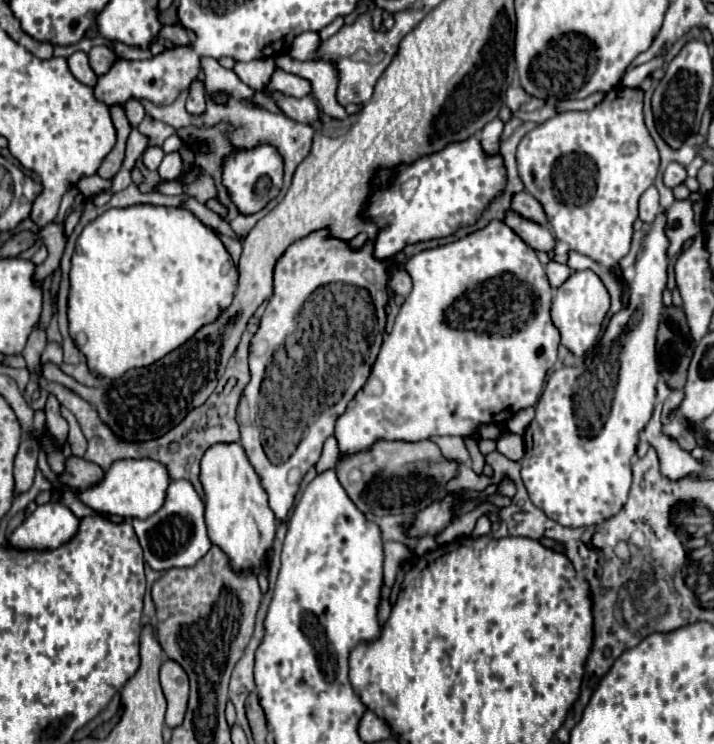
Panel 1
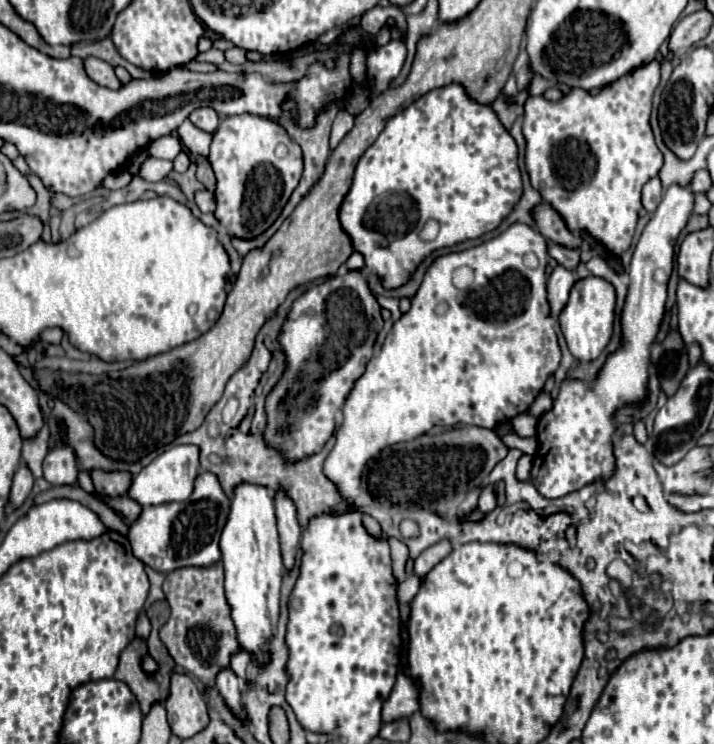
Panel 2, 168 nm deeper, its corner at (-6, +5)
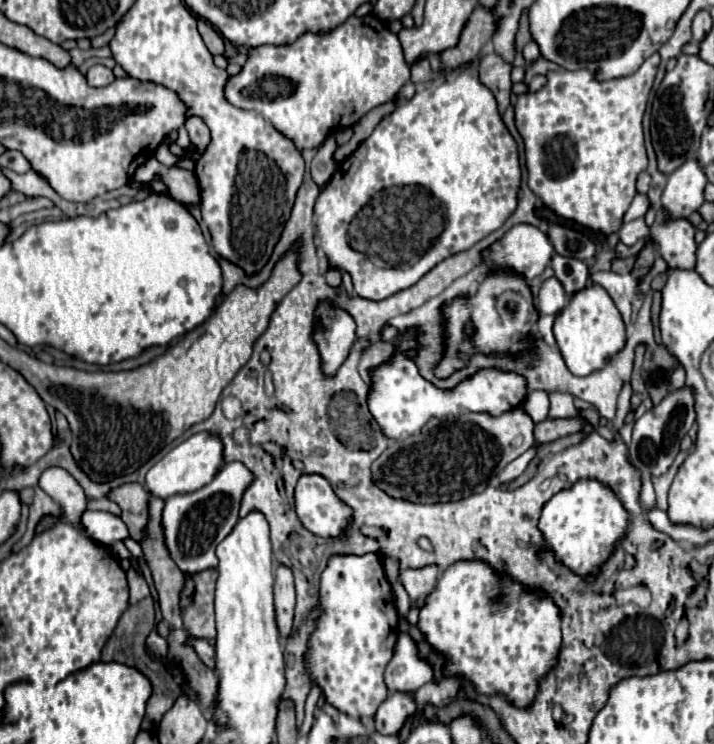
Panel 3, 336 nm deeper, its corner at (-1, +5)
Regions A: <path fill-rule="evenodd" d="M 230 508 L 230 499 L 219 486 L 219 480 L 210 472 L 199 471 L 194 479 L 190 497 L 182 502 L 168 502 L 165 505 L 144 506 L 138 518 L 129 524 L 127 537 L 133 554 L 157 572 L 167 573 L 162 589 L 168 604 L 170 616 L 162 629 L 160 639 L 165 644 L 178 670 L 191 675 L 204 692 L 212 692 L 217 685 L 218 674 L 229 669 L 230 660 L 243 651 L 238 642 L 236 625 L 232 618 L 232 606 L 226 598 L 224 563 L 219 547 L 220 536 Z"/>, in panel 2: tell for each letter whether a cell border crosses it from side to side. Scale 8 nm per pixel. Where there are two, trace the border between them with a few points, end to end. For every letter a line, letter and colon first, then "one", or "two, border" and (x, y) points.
A: two, border (221, 559), (209, 565), (187, 565), (167, 573)

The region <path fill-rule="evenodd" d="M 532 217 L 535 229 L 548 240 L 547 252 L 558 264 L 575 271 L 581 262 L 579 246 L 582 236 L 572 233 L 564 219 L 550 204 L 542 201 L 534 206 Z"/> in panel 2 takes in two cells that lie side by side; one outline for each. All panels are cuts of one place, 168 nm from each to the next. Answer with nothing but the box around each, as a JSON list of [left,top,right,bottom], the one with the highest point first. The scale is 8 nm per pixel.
[[531,201,582,249],[547,242,581,271]]

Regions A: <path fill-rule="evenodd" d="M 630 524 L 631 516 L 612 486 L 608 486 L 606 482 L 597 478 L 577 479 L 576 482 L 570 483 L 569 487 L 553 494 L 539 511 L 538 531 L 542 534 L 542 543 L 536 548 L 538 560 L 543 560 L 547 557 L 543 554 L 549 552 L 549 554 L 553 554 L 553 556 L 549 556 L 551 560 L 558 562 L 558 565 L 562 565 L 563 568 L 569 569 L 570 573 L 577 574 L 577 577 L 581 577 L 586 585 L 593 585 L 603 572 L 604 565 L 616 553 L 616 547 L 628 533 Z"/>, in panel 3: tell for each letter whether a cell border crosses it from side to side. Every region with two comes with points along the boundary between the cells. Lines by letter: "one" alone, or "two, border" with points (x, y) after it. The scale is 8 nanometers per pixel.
A: one

